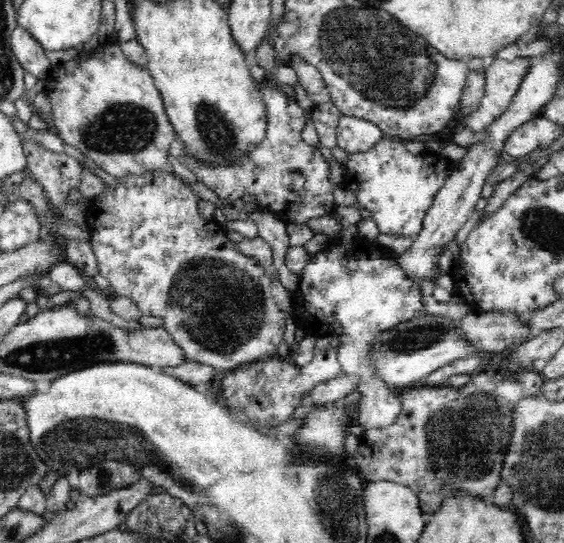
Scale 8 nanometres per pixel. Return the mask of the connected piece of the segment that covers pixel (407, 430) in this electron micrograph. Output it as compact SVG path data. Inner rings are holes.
M526 370L526 372L518 372L518 374L502 374L502 372L486 372L486 374L478 374L474 378L470 378L464 388L440 388L440 386L416 386L416 388L410 388L410 390L402 390L398 392L398 398L400 398L400 404L402 404L402 412L398 414L396 422L390 424L390 426L384 426L384 428L368 428L364 430L364 434L360 436L360 446L358 446L358 456L354 458L356 464L358 464L358 472L364 476L366 482L398 482L402 486L408 486L412 488L418 496L420 496L420 508L422 508L422 514L426 518L434 516L444 498L446 496L456 496L456 494L468 494L468 496L476 496L478 500L482 500L484 504L492 504L494 502L494 490L498 488L498 482L500 482L500 472L502 472L502 460L506 458L506 450L508 450L508 444L510 444L510 436L512 436L512 410L516 408L516 404L524 398L530 398L530 396L542 396L542 388L544 388L544 382L546 378L544 376L538 376L538 370Z

